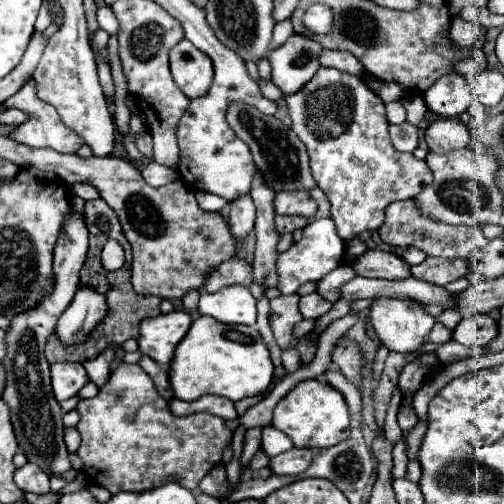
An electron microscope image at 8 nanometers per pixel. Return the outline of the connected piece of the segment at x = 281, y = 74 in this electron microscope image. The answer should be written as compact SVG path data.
M292 35L284 45L270 51L268 61L272 65L272 83L284 97L298 93L320 69L318 55L322 47L308 37Z

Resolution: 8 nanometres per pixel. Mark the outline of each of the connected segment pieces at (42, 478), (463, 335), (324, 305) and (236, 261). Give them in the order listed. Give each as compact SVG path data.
M26 463L14 473L16 485L26 493L50 493L50 477L34 463Z
M472 315L464 317L458 323L458 327L452 333L452 339L462 345L476 347L476 345L488 345L496 335L498 335L498 325L490 315Z
M310 293L300 297L300 313L304 319L318 319L332 309L332 301L326 301L320 293Z
M230 257L228 261L222 261L218 267L206 275L206 283L200 287L200 291L214 293L228 285L250 285L252 283L252 265L240 257Z

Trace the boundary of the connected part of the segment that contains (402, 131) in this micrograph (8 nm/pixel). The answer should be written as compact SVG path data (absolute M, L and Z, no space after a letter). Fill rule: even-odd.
M408 122L400 125L390 125L389 134L392 145L398 151L414 151L416 145L418 145L418 129Z

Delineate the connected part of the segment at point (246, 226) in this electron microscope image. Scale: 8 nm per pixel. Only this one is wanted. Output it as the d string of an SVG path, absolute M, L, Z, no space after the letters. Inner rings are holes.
M248 193L230 201L228 223L230 223L230 231L236 239L246 237L246 233L250 233L254 229L254 219L256 219L254 217L254 203Z

